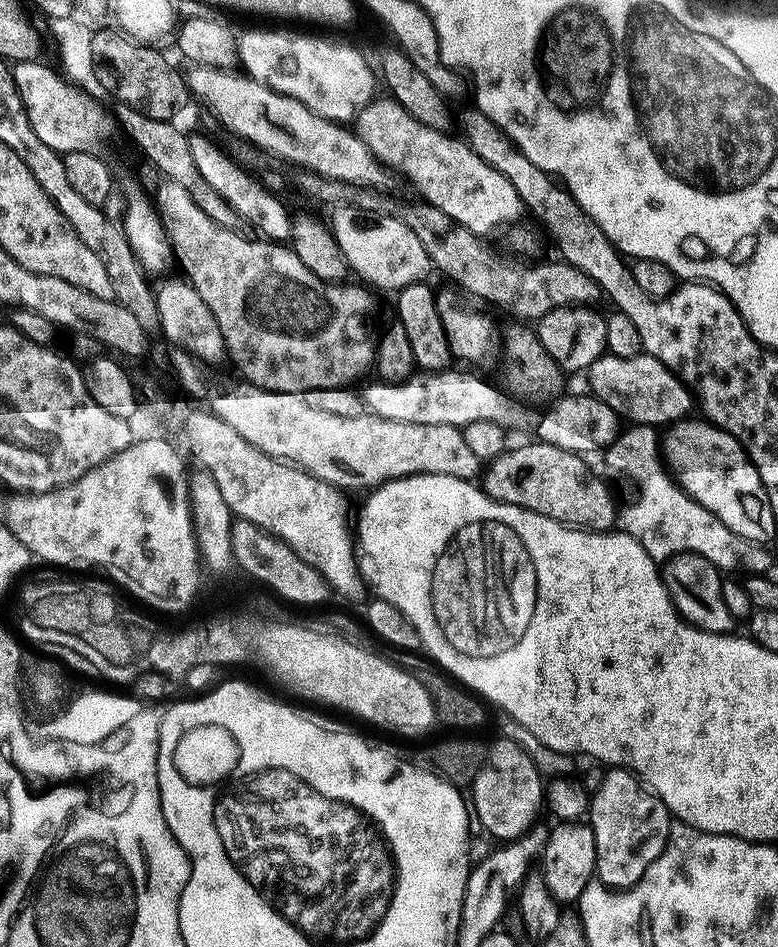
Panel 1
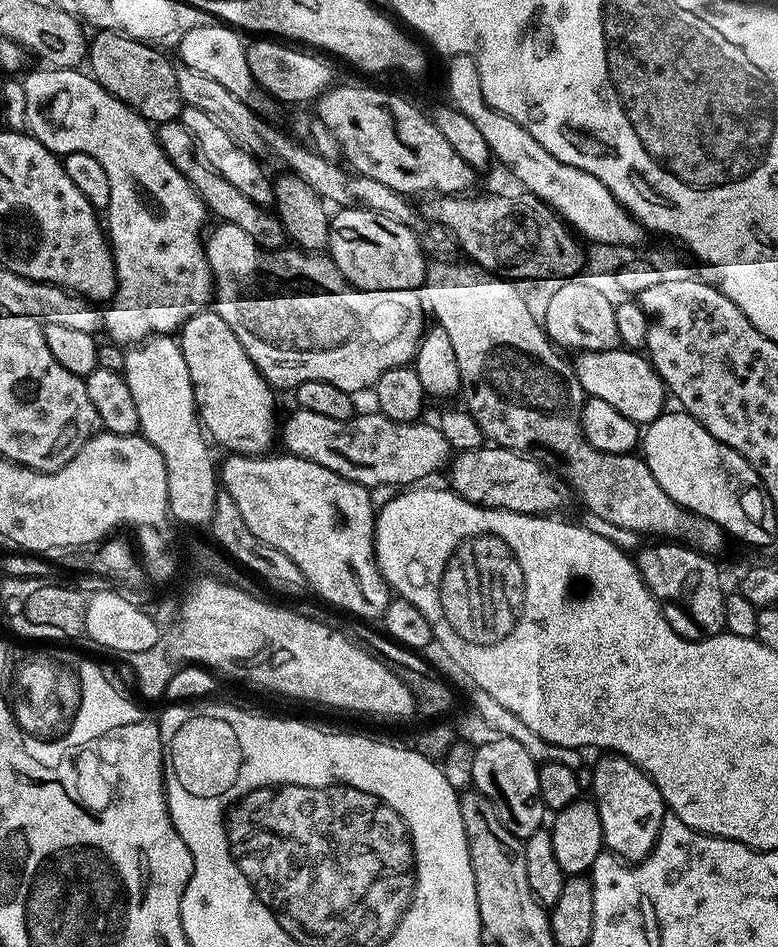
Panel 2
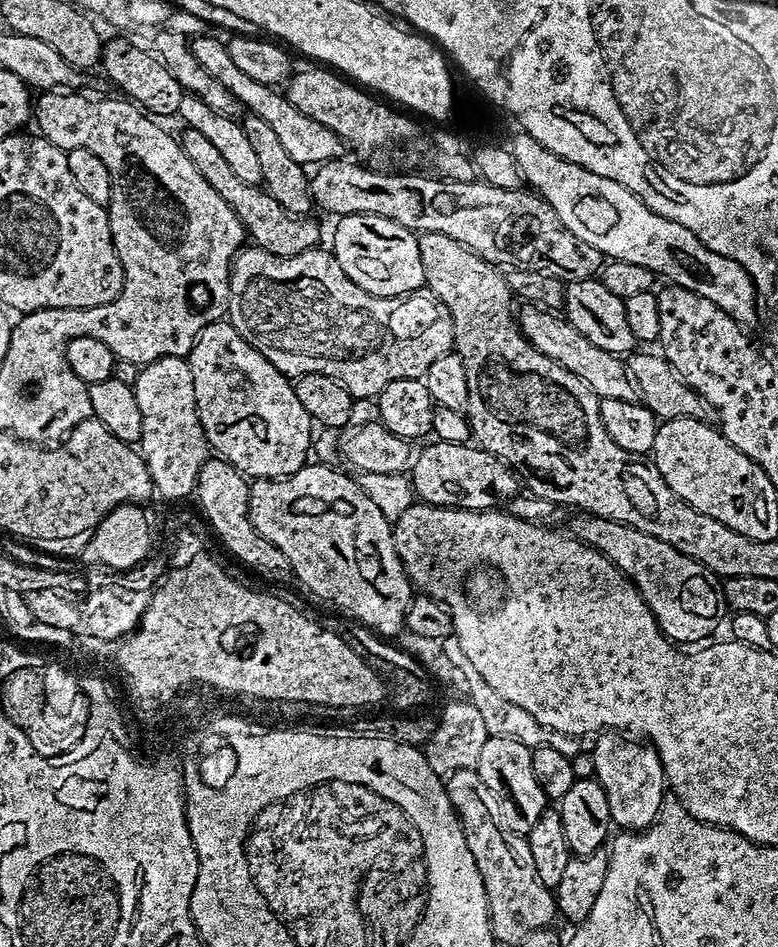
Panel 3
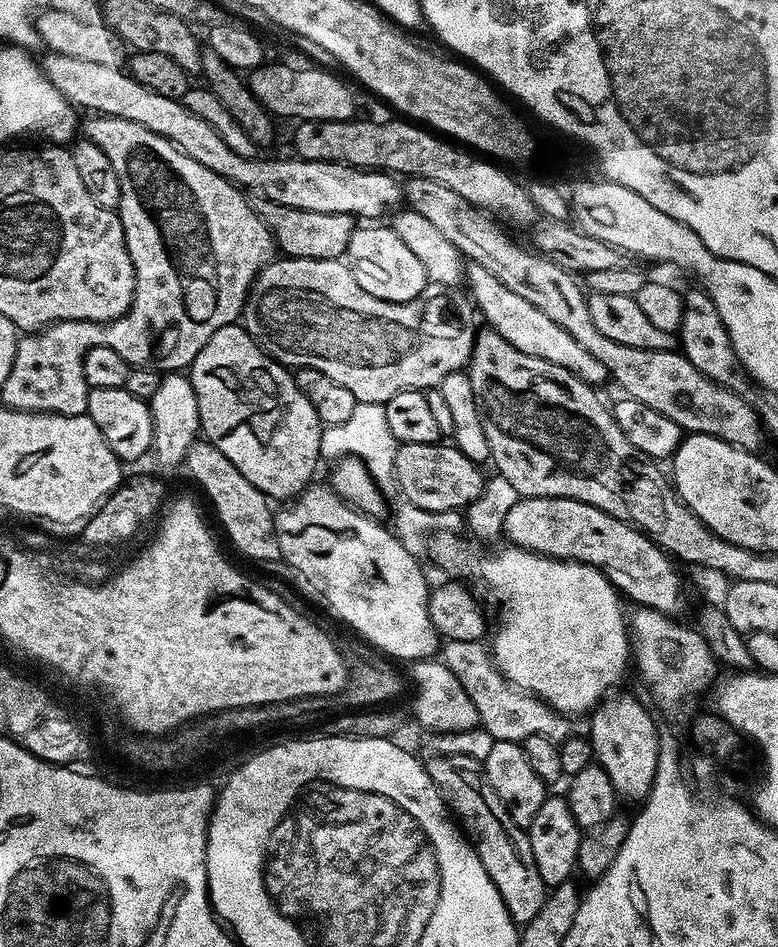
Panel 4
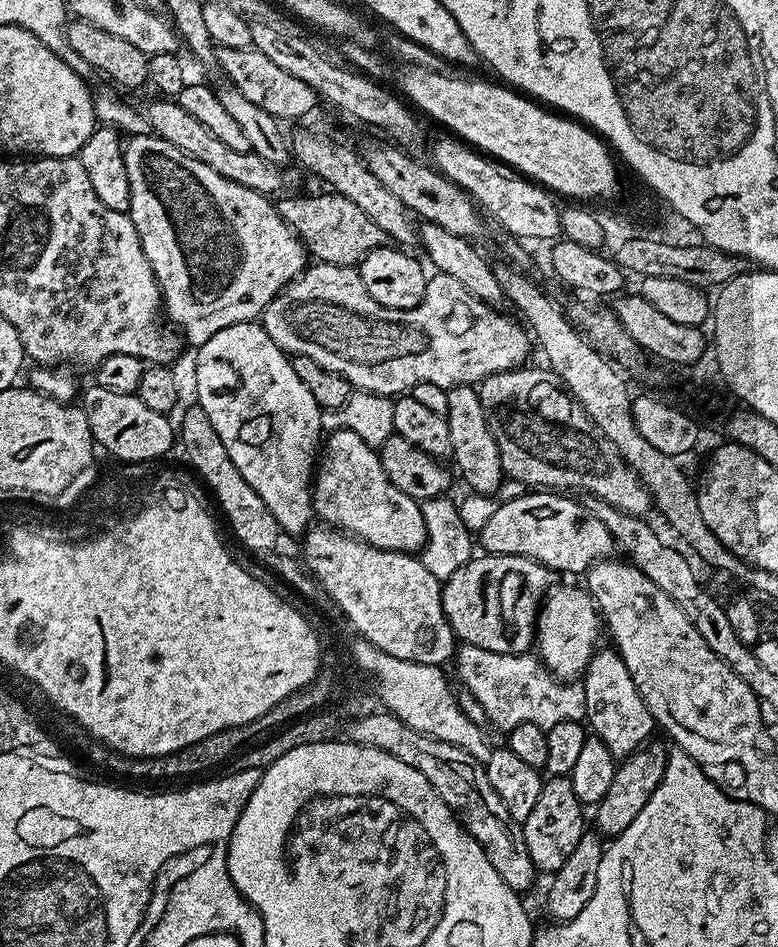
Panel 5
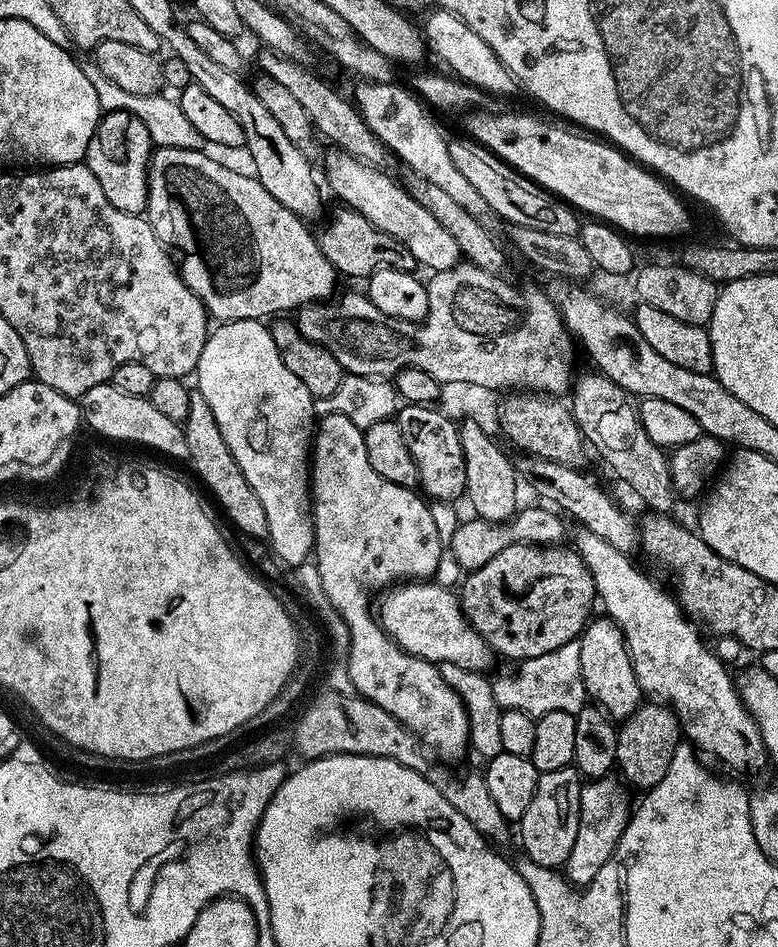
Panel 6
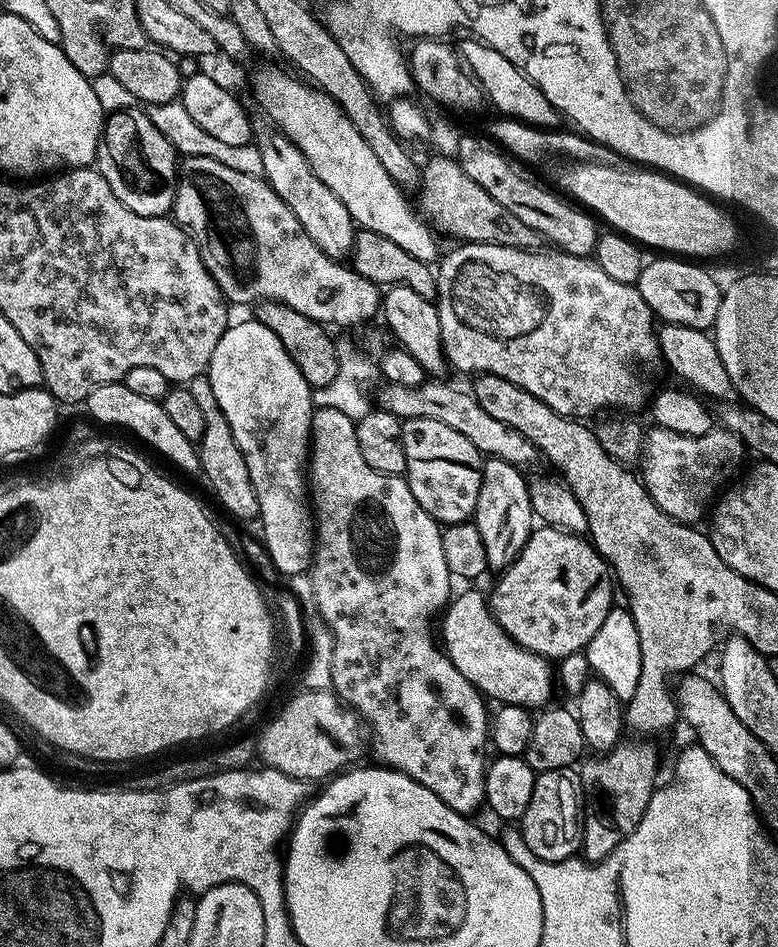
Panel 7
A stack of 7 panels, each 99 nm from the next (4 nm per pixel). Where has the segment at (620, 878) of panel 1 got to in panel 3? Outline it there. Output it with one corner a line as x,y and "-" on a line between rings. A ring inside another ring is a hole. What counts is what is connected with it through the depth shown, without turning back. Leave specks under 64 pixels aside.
605,730
595,740
596,745
590,748
596,771
594,778
602,790
606,790
606,802
610,802
613,825
626,832
643,832
656,820
666,798
664,767
656,749
647,742
629,738
615,730

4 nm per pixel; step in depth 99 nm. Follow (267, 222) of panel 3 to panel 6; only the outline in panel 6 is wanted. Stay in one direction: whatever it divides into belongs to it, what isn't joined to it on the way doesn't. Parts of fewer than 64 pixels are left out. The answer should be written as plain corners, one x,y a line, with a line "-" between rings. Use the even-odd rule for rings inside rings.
337,207
337,212
321,226
318,231
318,239
322,254
326,254
328,261
336,267
337,273
344,276
361,276
367,278
373,276
379,268
393,268
403,272
415,273
418,265
414,254
402,246
390,234
378,230
362,214
358,214
352,208

